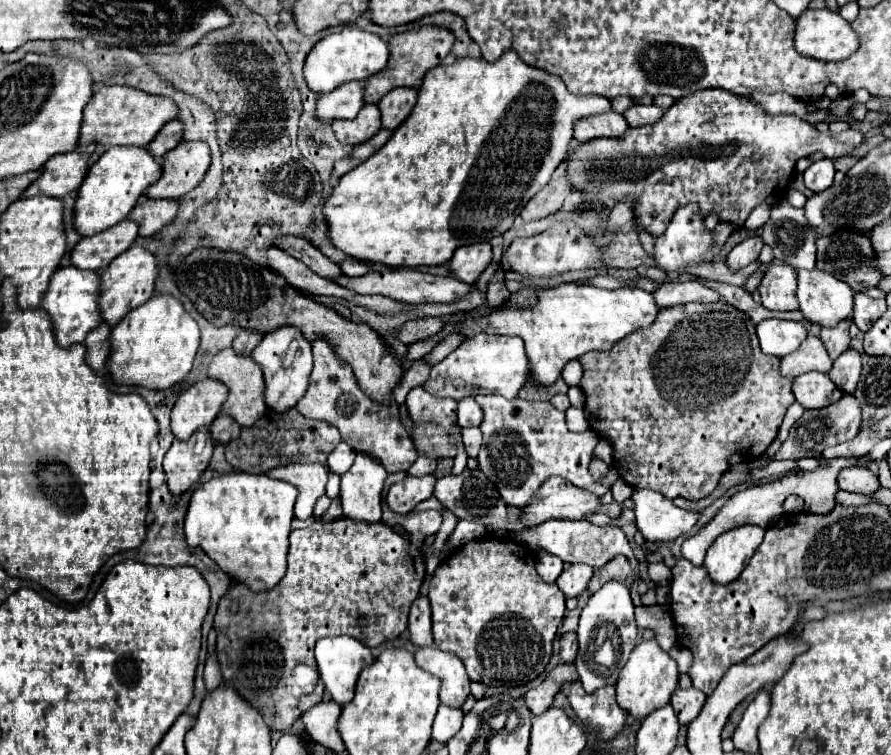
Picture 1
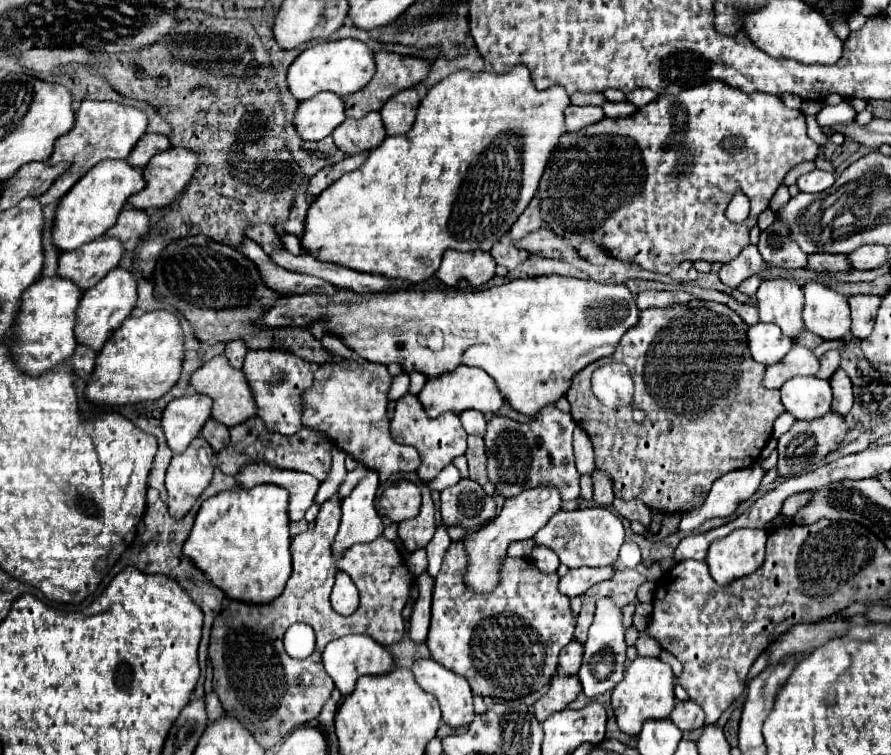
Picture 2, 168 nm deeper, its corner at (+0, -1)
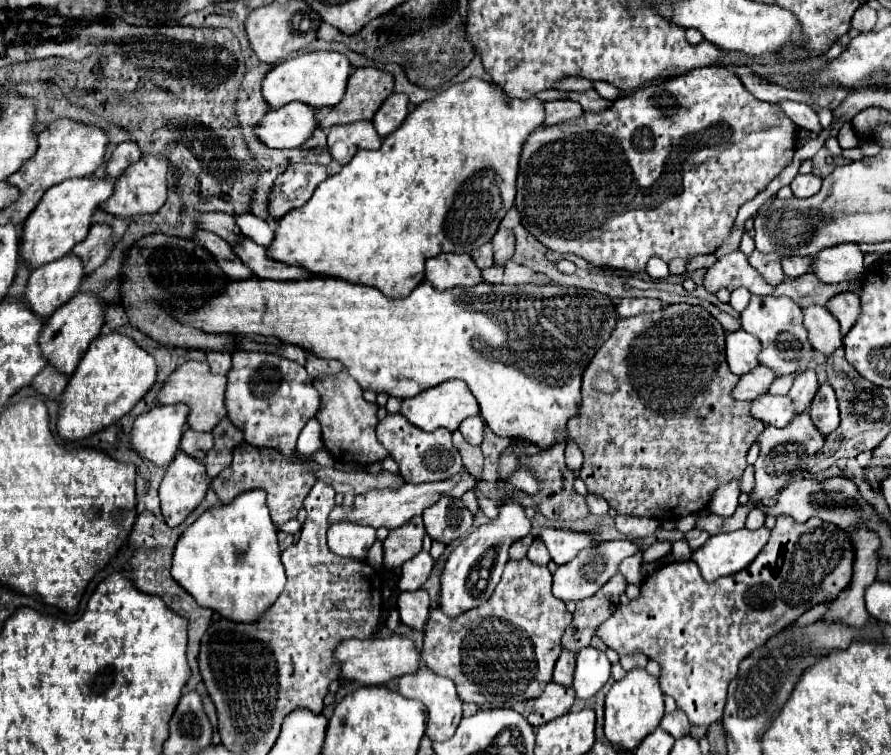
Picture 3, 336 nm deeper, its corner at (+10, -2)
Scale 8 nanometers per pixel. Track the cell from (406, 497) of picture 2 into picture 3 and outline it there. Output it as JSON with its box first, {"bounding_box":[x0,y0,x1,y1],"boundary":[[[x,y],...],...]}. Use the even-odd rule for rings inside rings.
{"bounding_box":[329,471,477,529],"boundary":[[[459,471],[457,475],[449,477],[447,481],[435,481],[435,483],[421,483],[421,485],[401,485],[397,489],[373,489],[367,493],[361,493],[355,497],[355,505],[351,511],[343,511],[341,507],[335,507],[335,511],[329,515],[329,521],[335,519],[349,519],[361,525],[371,525],[375,529],[379,527],[387,527],[387,529],[399,529],[403,527],[411,517],[421,515],[427,507],[431,507],[441,495],[449,495],[449,497],[461,497],[467,489],[473,489],[477,483],[477,479],[473,479],[469,473]]]}

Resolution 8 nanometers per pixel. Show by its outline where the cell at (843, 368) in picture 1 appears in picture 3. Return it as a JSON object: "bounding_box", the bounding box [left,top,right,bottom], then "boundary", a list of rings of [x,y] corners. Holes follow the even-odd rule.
{"bounding_box":[809,383,839,435],"boundary":[[[823,383],[809,407],[809,415],[813,423],[823,431],[823,435],[829,435],[831,431],[837,429],[839,425],[839,409],[837,409],[837,399],[835,391],[829,383]]]}

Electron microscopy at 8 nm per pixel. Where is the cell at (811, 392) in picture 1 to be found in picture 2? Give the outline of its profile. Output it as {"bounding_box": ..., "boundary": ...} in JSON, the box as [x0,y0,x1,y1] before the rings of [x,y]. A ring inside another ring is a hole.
{"bounding_box":[781,376,831,420],"boundary":[[[797,376],[783,384],[781,404],[795,420],[815,420],[831,410],[831,386],[815,376]]]}

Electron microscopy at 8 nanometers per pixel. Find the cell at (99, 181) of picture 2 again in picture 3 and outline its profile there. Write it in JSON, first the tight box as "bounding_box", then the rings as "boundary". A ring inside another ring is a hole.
{"bounding_box":[21,177,115,269],"boundary":[[[73,177],[69,181],[63,181],[59,185],[53,185],[43,199],[39,201],[39,205],[35,207],[35,211],[27,217],[25,227],[23,227],[23,235],[21,235],[21,255],[27,261],[27,265],[31,269],[37,269],[49,261],[55,261],[67,253],[71,253],[71,249],[83,241],[91,229],[91,217],[95,213],[95,209],[99,207],[99,203],[103,203],[105,199],[109,199],[115,191],[115,185],[103,177]]]}

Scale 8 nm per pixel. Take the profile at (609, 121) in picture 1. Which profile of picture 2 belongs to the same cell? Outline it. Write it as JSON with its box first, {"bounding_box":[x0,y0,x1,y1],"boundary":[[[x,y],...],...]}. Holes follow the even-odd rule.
{"bounding_box":[563,106,605,132],"boundary":[[[567,106],[567,110],[563,114],[565,114],[565,128],[569,132],[595,124],[605,118],[601,106]]]}

